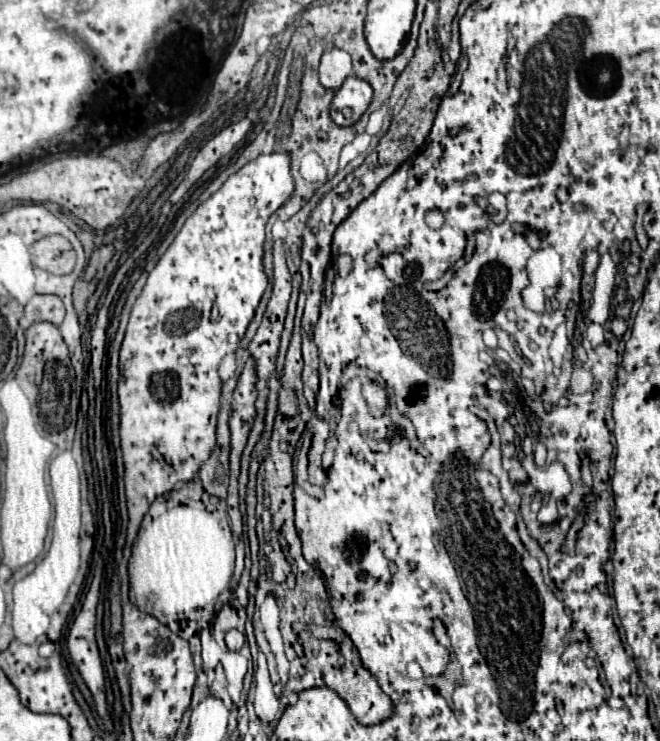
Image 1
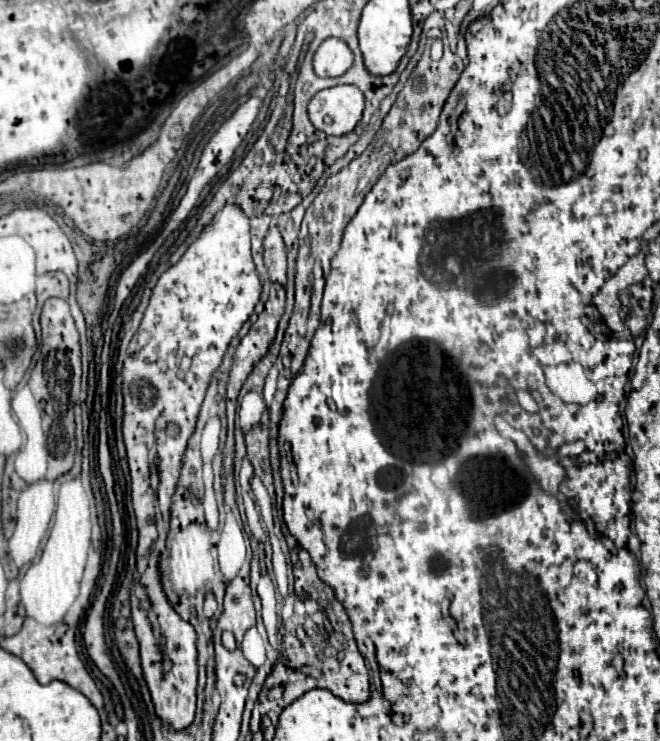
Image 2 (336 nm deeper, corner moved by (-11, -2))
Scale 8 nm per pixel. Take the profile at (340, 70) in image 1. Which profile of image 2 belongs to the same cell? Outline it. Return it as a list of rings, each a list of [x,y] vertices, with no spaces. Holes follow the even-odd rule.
[[[327,38],[315,52],[313,68],[317,76],[343,76],[353,64],[353,52],[343,40]]]

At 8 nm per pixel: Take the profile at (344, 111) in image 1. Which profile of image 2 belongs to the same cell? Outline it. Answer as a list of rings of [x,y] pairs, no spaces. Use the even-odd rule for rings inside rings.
[[[333,86],[317,92],[309,102],[309,120],[317,130],[345,136],[361,122],[365,108],[363,92],[355,86]]]

